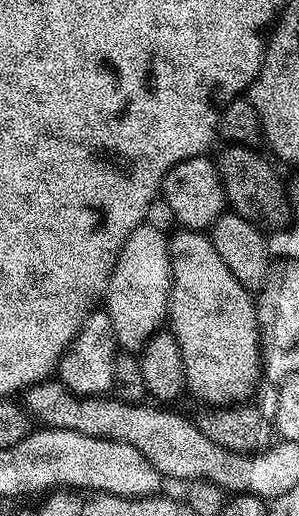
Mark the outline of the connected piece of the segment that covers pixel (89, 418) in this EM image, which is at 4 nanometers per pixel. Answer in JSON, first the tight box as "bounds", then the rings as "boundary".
{"bounds":[23,380,272,500],"boundary":[[[58,380],[39,382],[23,391],[23,409],[26,411],[33,423],[50,430],[69,430],[70,432],[82,432],[86,436],[95,438],[109,438],[119,442],[129,442],[165,479],[184,478],[188,482],[210,482],[218,484],[229,493],[256,494],[265,500],[272,500],[272,452],[269,448],[264,451],[257,451],[253,455],[236,453],[226,449],[220,444],[210,440],[210,436],[199,430],[195,421],[183,418],[175,414],[172,408],[161,408],[156,404],[133,404],[124,402],[115,396],[101,396],[98,398],[84,398],[80,394],[70,392]]]}

